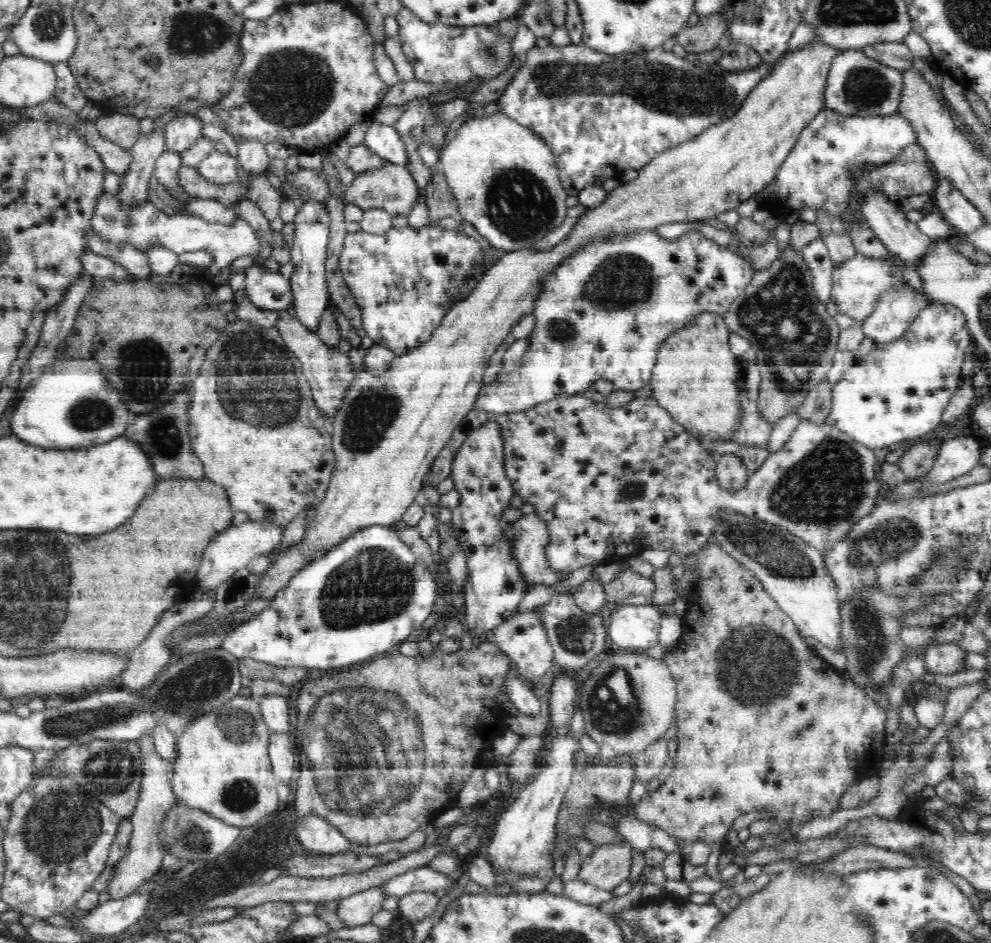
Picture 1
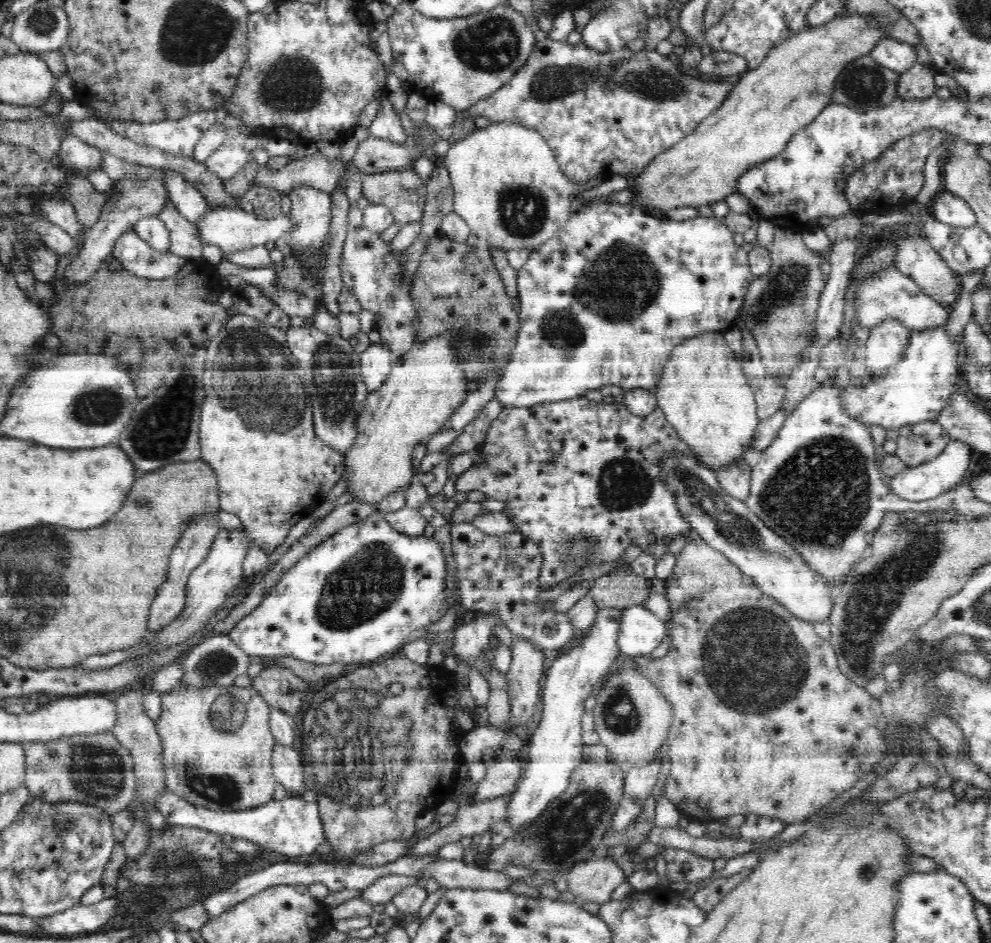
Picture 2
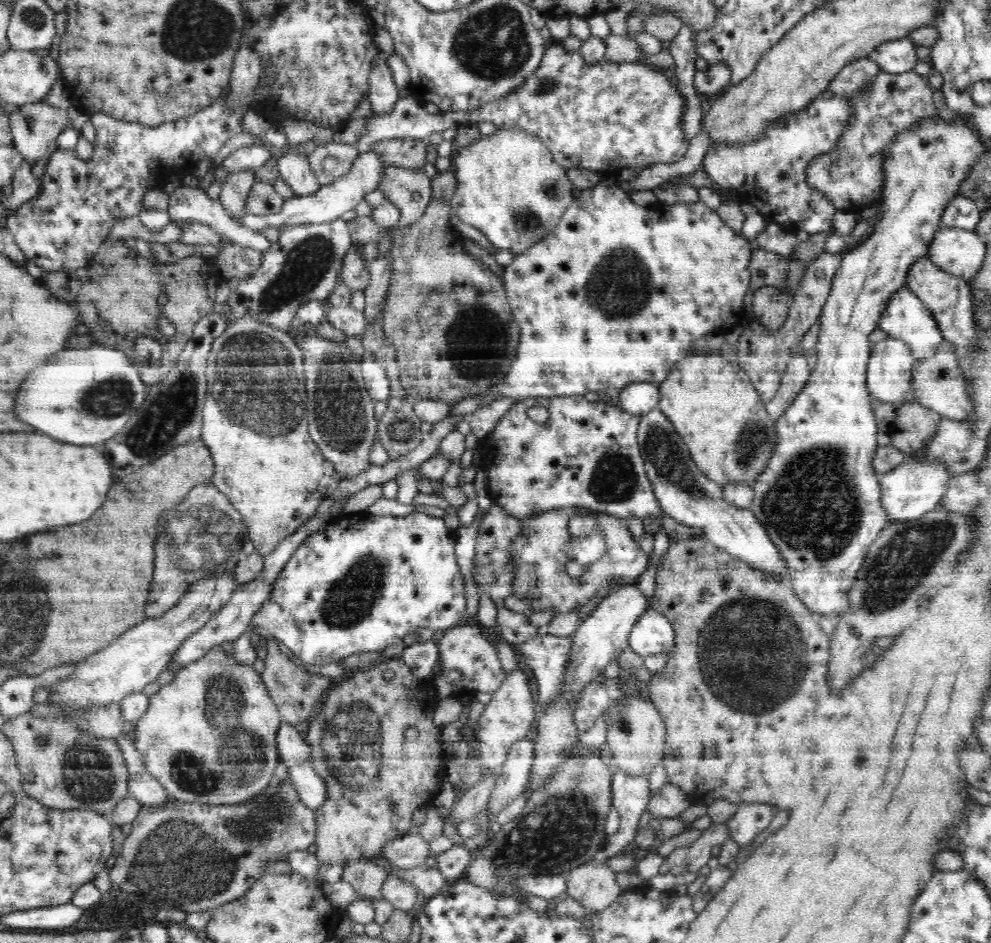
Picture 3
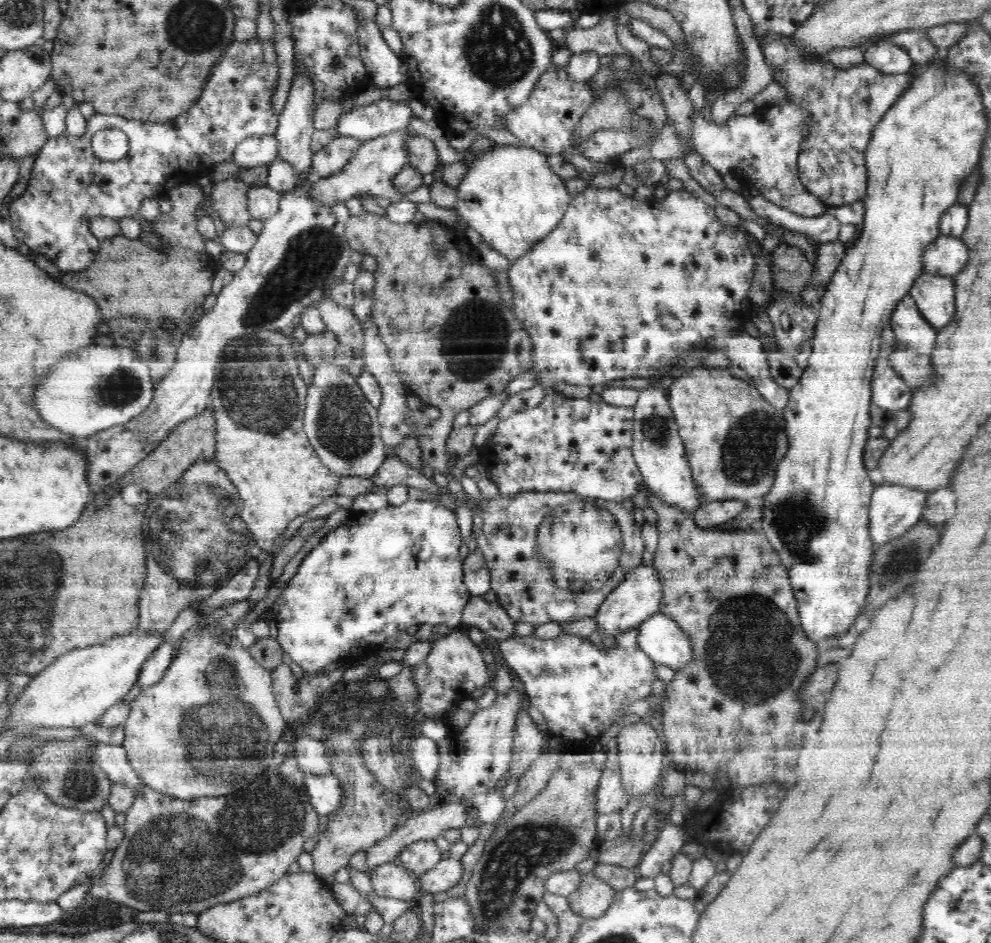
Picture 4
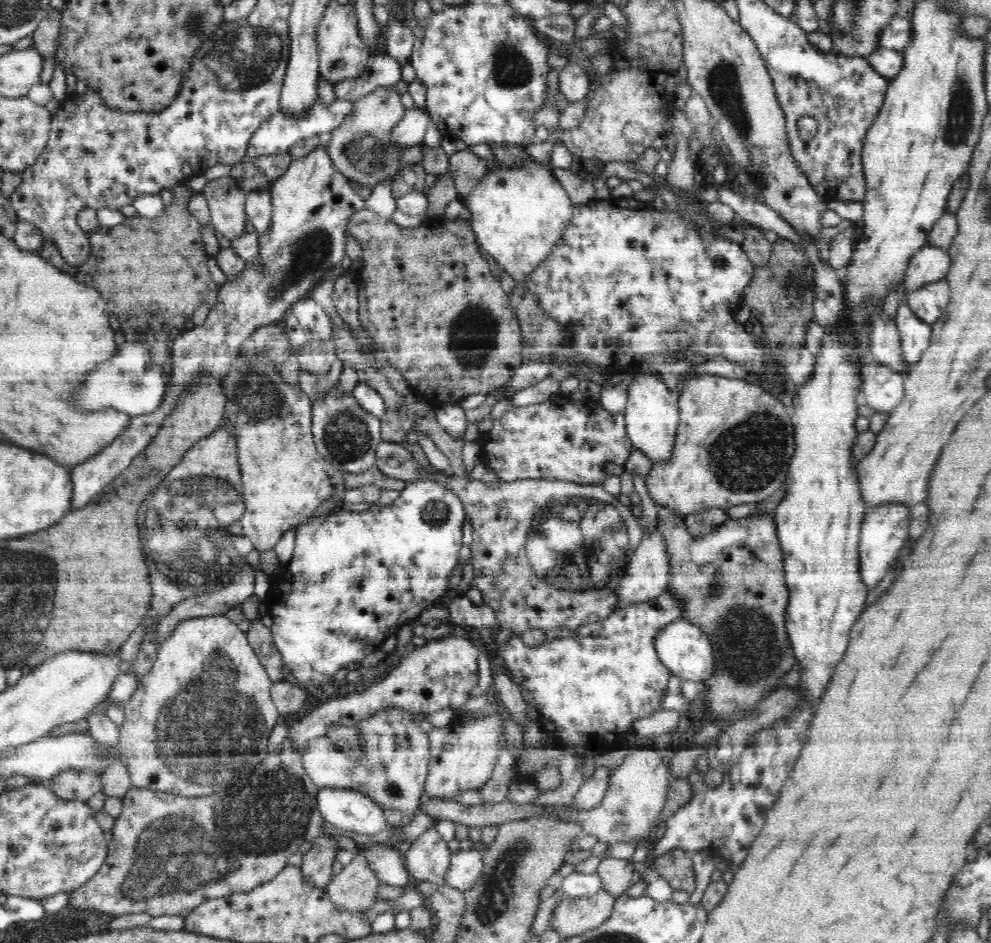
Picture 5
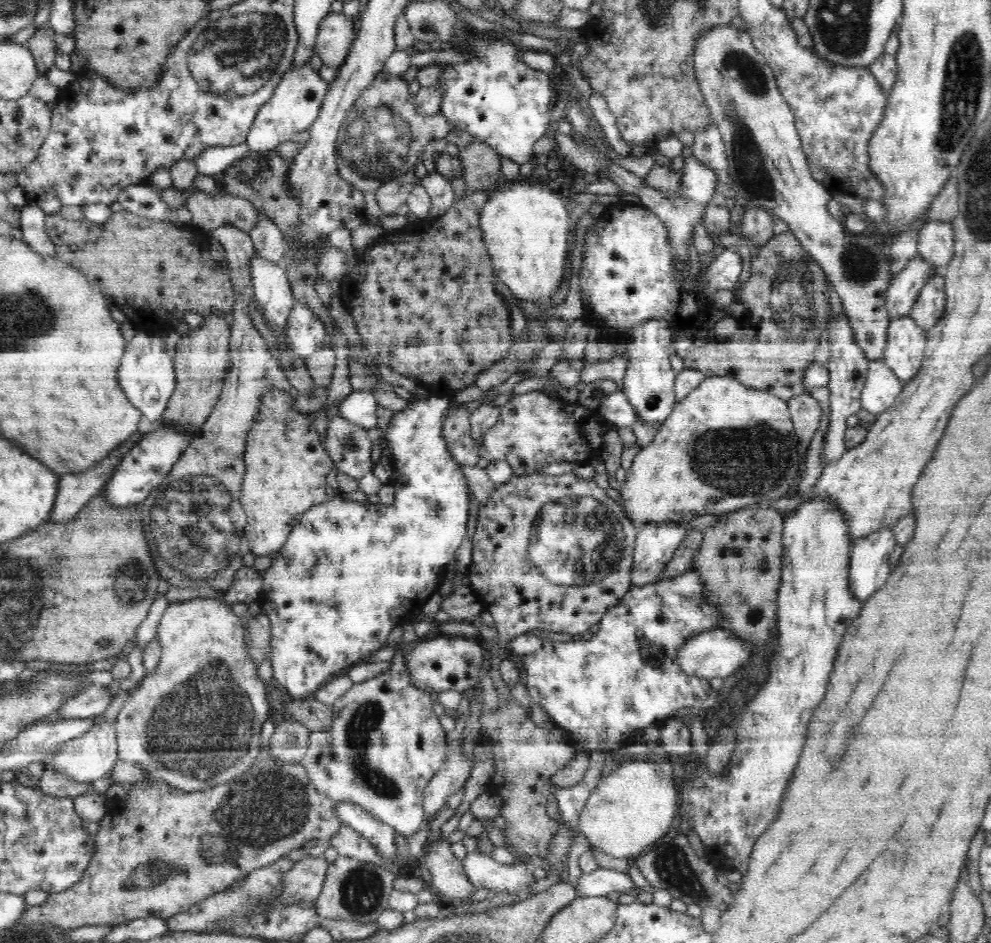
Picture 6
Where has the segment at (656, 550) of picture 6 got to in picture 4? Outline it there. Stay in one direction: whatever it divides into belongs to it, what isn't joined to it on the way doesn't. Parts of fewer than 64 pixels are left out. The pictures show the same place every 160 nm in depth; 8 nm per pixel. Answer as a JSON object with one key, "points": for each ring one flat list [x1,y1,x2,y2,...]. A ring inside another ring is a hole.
{"points":[[642,561,637,567,630,569,626,576,616,585,616,588,606,597,594,614,598,632,611,634,616,638,617,634,629,631,629,628,640,626,647,618,660,610,662,598,662,581,654,569,654,565,648,566]]}

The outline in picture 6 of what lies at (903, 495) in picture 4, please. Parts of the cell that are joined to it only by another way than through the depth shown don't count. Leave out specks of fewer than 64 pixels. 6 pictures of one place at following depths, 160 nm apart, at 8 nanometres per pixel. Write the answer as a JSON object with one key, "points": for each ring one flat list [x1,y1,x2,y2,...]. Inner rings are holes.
{"points":[[890,526,870,533,852,544,849,564,849,591,856,600,870,598,890,576,888,556,896,546]]}

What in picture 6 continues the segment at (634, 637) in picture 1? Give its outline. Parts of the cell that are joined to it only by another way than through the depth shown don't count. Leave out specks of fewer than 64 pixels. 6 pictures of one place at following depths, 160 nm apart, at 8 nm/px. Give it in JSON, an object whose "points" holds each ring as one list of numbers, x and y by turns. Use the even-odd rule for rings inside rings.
{"points":[[714,628,708,630,708,632,691,635,678,648,676,663,680,665,682,671,686,672,687,675,706,679,718,677,726,680,731,674,735,674,742,664,747,664,748,660,750,660,750,652,752,652,752,645,748,641,736,637,732,631]]}

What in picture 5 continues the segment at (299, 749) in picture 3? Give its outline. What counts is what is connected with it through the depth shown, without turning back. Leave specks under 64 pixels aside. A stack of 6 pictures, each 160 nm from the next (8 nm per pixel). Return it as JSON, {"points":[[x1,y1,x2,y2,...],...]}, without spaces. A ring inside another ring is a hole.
{"points":[[386,708,372,718,362,720,356,731,360,733,362,756,355,758,350,752,338,748,326,736,311,739,302,750,305,772,320,788,348,788,361,792,379,807,396,810,404,820,412,818,421,808,425,798,425,782,431,760,427,732,420,728,422,717,400,708]]}

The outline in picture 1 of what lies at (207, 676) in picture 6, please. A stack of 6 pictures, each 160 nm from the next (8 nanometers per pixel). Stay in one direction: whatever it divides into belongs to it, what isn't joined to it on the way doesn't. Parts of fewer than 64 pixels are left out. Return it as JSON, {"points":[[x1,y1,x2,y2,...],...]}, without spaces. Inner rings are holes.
{"points":[[236,696,218,712,192,720,188,730,177,738,178,760,174,762,170,775,175,798,188,808,203,810,240,830,258,824,262,818,278,809,280,802,276,793,278,780,272,774,269,760,271,734,261,717,258,699,253,697]]}

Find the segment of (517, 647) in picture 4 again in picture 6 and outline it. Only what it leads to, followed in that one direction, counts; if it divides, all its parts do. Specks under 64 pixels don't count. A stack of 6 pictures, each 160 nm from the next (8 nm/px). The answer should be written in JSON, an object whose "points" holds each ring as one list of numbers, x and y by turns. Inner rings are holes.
{"points":[[690,568,645,587,632,586,624,598,599,620,597,633,568,642,544,640,540,650,523,655,526,685,532,704,548,712,580,753,600,751,604,746,616,748,622,740,630,738,630,730,644,731,652,724,663,725,675,718,682,708,709,710,717,702,719,692,711,688,708,679,682,671,676,663,676,652,691,635,717,628,722,620,726,617,718,607,708,603,702,575,696,569]]}

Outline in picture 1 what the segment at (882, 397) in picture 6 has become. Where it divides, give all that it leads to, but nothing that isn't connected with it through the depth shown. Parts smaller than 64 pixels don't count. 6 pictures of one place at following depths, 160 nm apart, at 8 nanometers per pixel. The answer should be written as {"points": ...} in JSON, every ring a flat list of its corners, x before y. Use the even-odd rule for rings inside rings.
{"points":[[897,287,884,294,876,308,862,324,866,338,875,345,895,342,906,334,906,330,918,313,930,304,920,290,910,287]]}

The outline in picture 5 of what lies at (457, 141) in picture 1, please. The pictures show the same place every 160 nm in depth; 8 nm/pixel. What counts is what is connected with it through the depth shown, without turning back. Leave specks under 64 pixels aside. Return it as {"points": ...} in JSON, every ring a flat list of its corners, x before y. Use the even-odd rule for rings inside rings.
{"points":[[531,157,529,160,531,162,526,166,513,165,509,168,501,168,492,163,489,172,476,184,469,196,461,198,468,203,479,246,500,264,517,285,522,286,563,238,573,214,573,202,561,182,554,176,551,167]]}

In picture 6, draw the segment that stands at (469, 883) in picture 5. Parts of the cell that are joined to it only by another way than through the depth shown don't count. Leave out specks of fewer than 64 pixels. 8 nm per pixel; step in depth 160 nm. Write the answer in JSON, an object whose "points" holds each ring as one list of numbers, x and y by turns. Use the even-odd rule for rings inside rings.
{"points":[[478,849,467,852,462,859,462,865,466,876,476,888,488,889,494,894,514,894,530,888,537,881,528,864,518,859,511,864,500,864,490,854,482,853]]}

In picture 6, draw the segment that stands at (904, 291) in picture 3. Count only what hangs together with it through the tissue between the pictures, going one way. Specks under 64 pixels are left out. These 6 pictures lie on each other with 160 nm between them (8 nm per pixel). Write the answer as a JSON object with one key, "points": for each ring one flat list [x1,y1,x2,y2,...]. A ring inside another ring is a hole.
{"points":[[909,315,894,318,887,330,886,348,881,361,904,383,918,374,927,348,927,331]]}

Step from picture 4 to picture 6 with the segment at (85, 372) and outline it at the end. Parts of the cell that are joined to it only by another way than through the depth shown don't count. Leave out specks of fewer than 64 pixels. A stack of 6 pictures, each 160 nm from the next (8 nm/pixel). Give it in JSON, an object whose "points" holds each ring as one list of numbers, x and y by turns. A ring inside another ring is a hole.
{"points":[[139,329,128,342,118,368,118,383,126,392,128,400,138,408,148,420,162,419,168,400,176,388,174,361,166,354,165,343,157,334,149,334]]}

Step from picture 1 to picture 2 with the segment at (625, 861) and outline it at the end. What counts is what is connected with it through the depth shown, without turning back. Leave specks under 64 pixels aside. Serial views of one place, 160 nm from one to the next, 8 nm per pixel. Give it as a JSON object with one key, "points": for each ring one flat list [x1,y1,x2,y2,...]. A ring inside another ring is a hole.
{"points":[[612,857,589,858,575,864,566,875,569,891,578,901,602,904,612,899,612,892,626,878]]}

